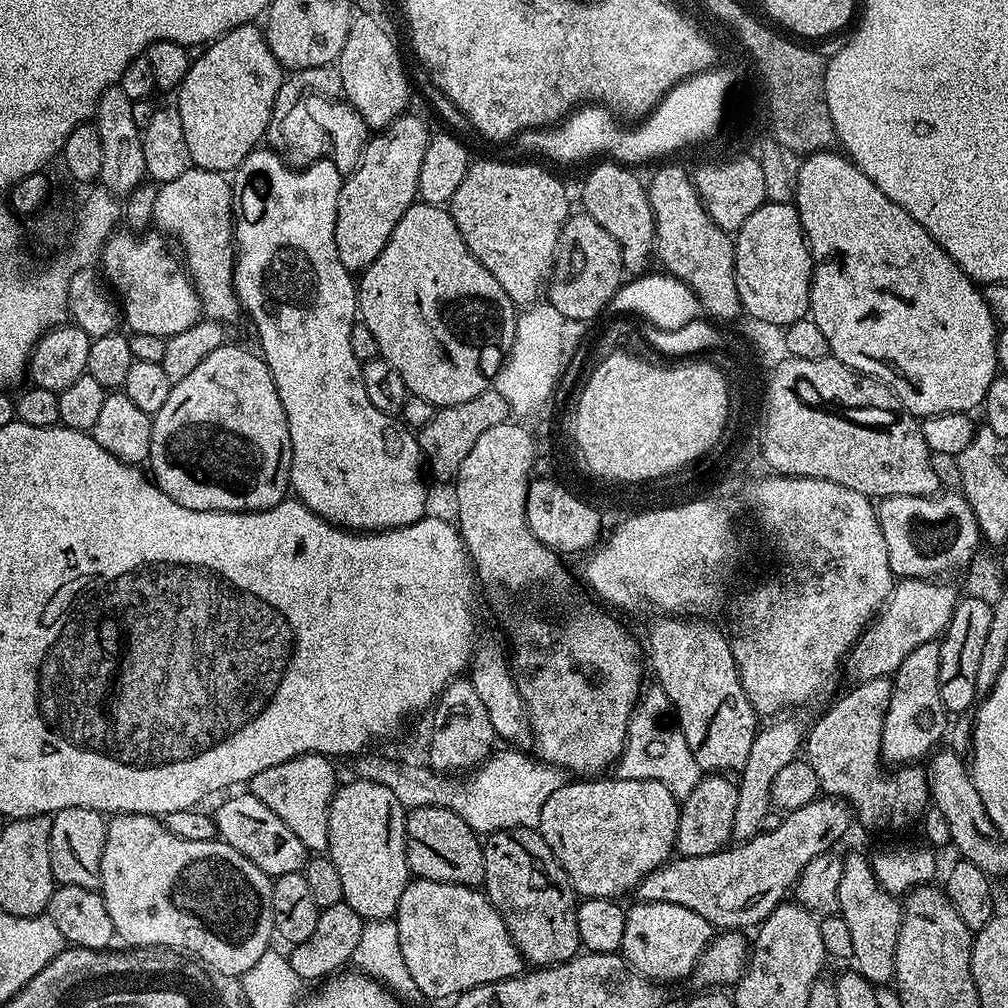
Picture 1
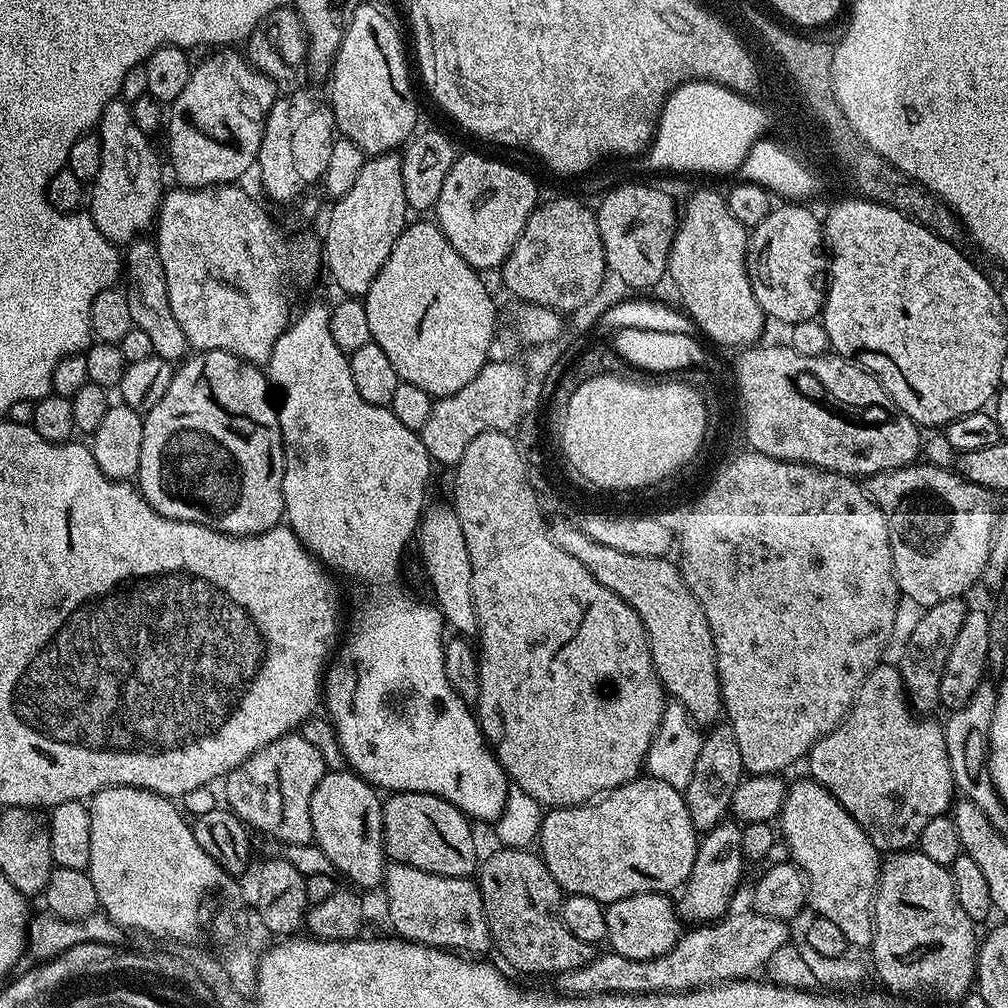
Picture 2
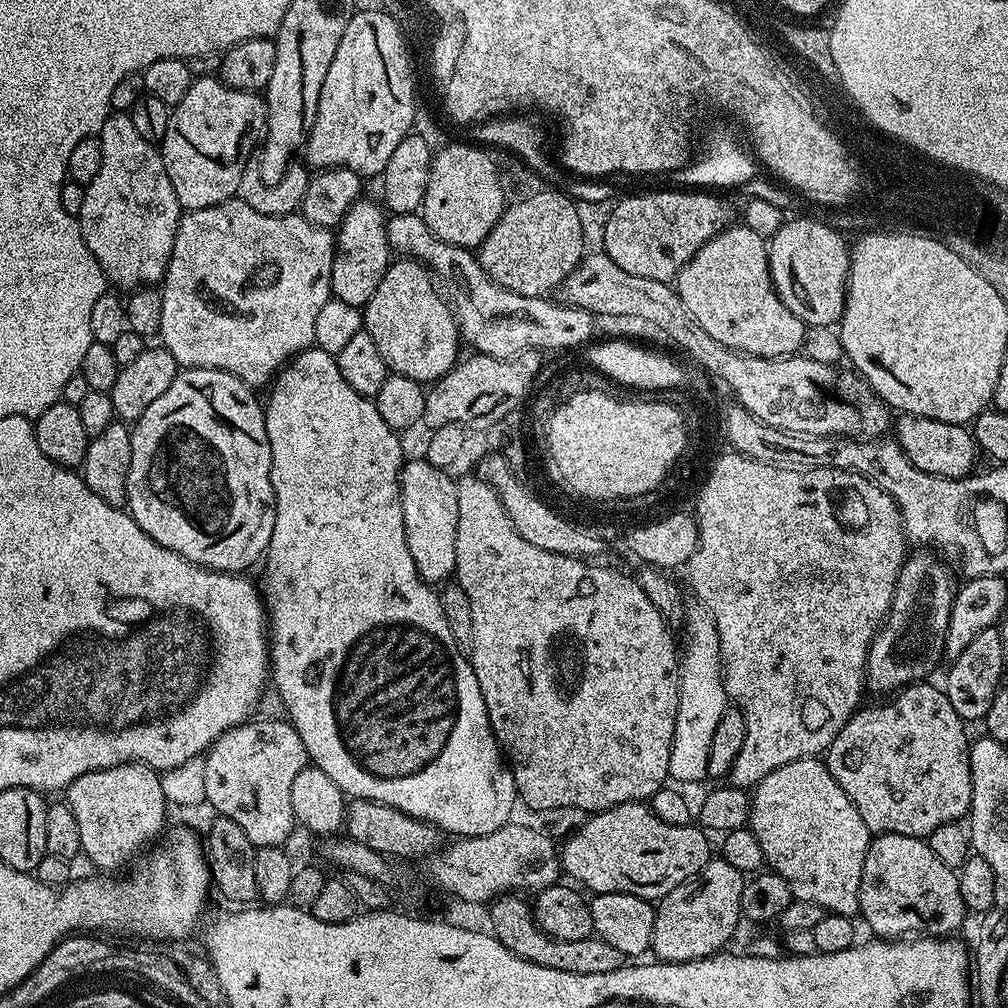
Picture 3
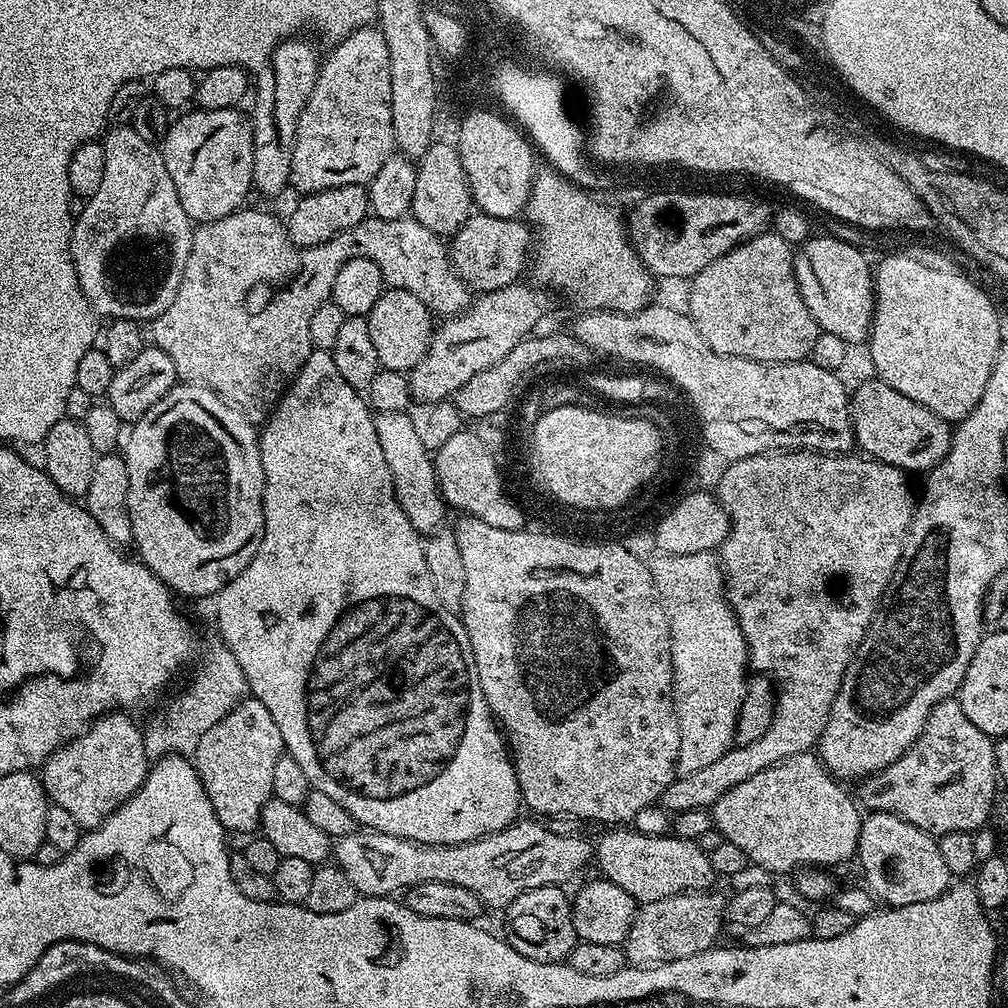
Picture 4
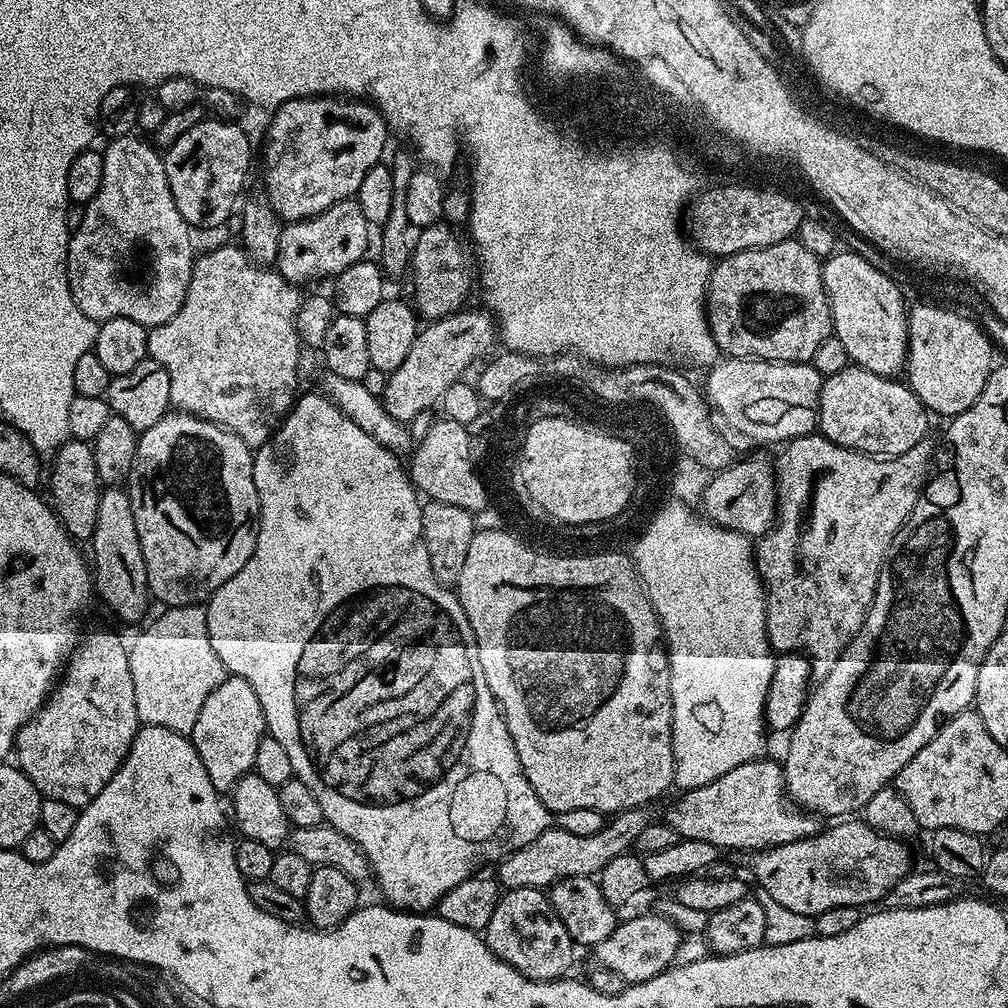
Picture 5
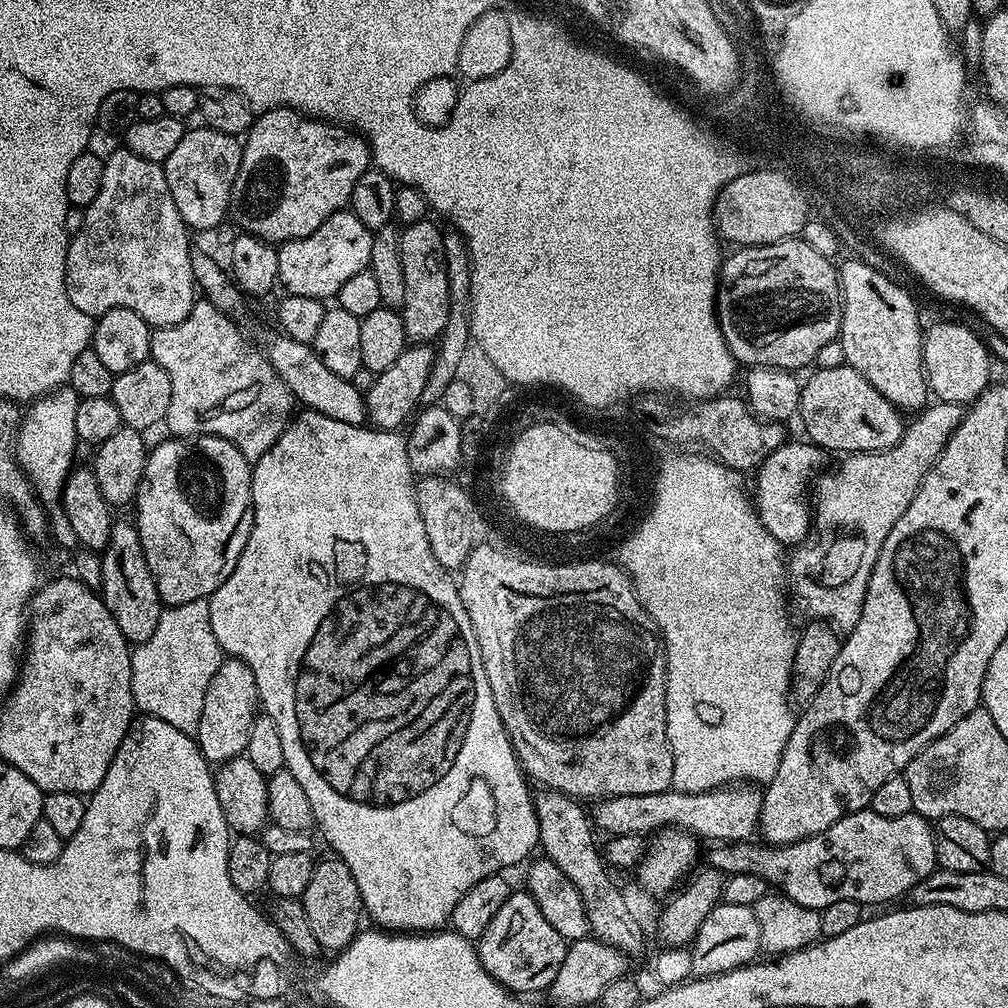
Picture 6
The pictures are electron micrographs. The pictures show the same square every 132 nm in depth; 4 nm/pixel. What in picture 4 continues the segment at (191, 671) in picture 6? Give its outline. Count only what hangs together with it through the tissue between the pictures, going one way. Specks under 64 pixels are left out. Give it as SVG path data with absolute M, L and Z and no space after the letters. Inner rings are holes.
M215 642L204 656L204 665L196 672L196 677L173 698L168 709L156 720L152 729L147 729L146 743L148 755L159 758L165 754L179 754L191 757L202 742L202 734L214 727L232 707L245 699L248 692L246 674L238 666L238 658L230 654L223 642Z

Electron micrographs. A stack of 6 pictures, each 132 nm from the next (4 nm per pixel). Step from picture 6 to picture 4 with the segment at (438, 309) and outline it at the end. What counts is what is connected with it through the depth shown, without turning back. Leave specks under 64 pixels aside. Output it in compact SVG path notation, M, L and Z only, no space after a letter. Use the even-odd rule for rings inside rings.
M473 214L458 231L450 237L450 255L457 274L463 278L473 293L483 294L502 290L506 286L517 283L524 272L524 267L530 264L530 249L534 244L534 232L523 219L508 219L490 215Z

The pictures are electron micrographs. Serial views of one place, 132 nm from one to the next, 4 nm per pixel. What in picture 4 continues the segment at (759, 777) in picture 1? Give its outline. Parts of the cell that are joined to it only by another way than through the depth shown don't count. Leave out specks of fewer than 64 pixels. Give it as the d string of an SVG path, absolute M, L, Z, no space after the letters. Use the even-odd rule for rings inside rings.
M716 890L683 892L658 902L640 904L622 947L633 965L669 964L699 952L707 952L721 939L723 924L726 924L725 897L720 897Z

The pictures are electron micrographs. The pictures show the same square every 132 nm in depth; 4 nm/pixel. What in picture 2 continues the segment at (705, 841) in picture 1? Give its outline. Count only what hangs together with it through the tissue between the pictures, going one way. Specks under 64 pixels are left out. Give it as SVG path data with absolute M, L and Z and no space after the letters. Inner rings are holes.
M720 722L711 727L701 739L698 750L698 762L694 762L694 775L690 777L690 786L683 788L686 810L690 810L690 822L694 822L697 833L709 832L729 815L734 790L738 790L740 781L746 773L742 762L742 750L738 750L738 738L727 723Z

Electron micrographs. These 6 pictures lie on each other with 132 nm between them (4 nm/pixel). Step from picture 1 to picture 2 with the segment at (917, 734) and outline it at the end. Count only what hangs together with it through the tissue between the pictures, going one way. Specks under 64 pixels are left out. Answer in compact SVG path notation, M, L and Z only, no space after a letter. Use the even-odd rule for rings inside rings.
M963 599L938 602L933 608L923 609L919 614L920 621L912 628L908 641L904 644L904 653L898 659L900 677L904 683L904 691L908 693L908 703L917 713L932 714L935 708L941 707L940 687L942 686L942 670L946 666L946 658L950 654L950 646L954 646L954 638L958 638L958 630L962 630L966 605Z

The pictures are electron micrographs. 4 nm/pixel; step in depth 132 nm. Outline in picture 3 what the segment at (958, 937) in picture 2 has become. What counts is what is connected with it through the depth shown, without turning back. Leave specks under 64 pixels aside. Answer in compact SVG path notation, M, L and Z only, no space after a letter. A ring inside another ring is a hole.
M881 832L869 839L866 862L862 862L859 915L864 916L865 922L872 927L871 935L876 938L904 938L909 934L944 938L949 934L959 933L956 931L965 927L966 909L962 902L962 890L958 890L957 873L935 856L927 839Z

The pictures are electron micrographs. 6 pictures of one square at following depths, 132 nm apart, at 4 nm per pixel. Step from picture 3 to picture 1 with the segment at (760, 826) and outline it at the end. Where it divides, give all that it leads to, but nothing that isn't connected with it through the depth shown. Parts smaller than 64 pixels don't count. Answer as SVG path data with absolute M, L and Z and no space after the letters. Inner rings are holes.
M852 852L843 857L839 916L850 926L850 939L854 941L851 963L855 971L863 974L874 986L884 986L893 979L896 971L896 947L900 929L902 904L893 893L888 892L874 878L872 861L867 855Z

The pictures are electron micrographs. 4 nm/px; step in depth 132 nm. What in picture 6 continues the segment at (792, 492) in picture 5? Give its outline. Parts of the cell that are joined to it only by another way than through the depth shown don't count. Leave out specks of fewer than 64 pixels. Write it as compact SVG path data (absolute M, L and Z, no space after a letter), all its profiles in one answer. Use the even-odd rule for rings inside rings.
M936 400L929 403L913 415L916 417L912 421L907 421L900 441L894 446L883 448L881 452L858 452L849 455L841 459L844 461L833 476L825 475L819 481L820 501L817 504L815 501L814 504L814 531L807 543L793 551L796 553L790 556L786 564L791 591L792 588L796 591L797 598L812 611L813 617L827 620L840 630L850 630L856 625L862 614L862 602L866 598L874 562L878 562L878 554L894 522L898 522L898 518L906 514L906 506L914 502L914 494L918 494L926 474L950 442L954 430L958 430L958 426L964 421L965 411L965 405L954 402Z

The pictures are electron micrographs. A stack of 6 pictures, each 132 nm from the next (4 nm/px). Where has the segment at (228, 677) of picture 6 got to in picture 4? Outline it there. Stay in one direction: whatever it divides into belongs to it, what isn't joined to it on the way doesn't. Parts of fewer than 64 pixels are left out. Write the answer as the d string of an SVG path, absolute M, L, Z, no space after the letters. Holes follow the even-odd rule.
M255 698L241 700L213 728L202 734L202 742L198 742L198 750L194 753L196 773L204 783L204 789L210 798L210 806L214 806L214 814L218 822L229 833L252 834L259 829L264 803L273 799L274 765L283 755L285 755L284 743L282 734L278 730L278 722L274 722L270 710L266 710L266 706L262 706L262 702Z

